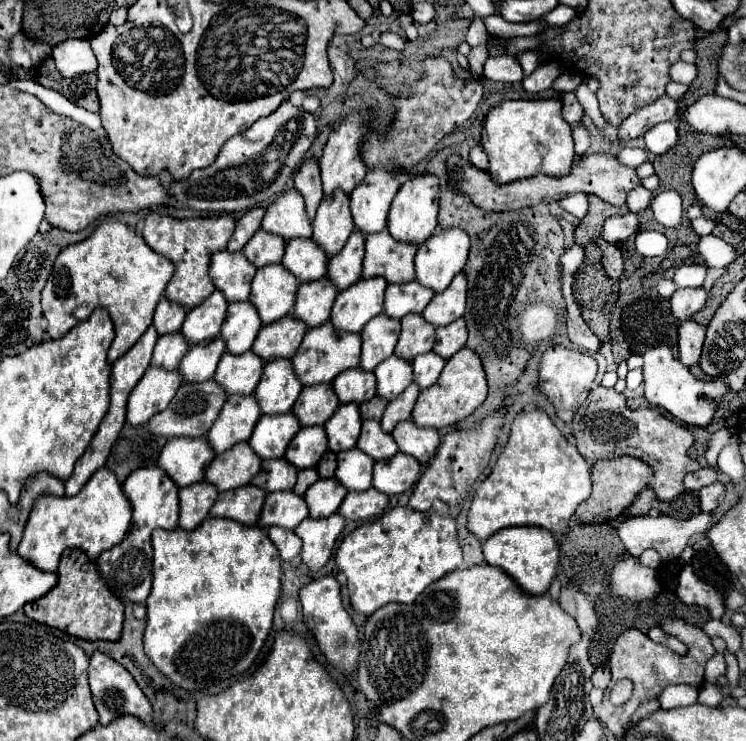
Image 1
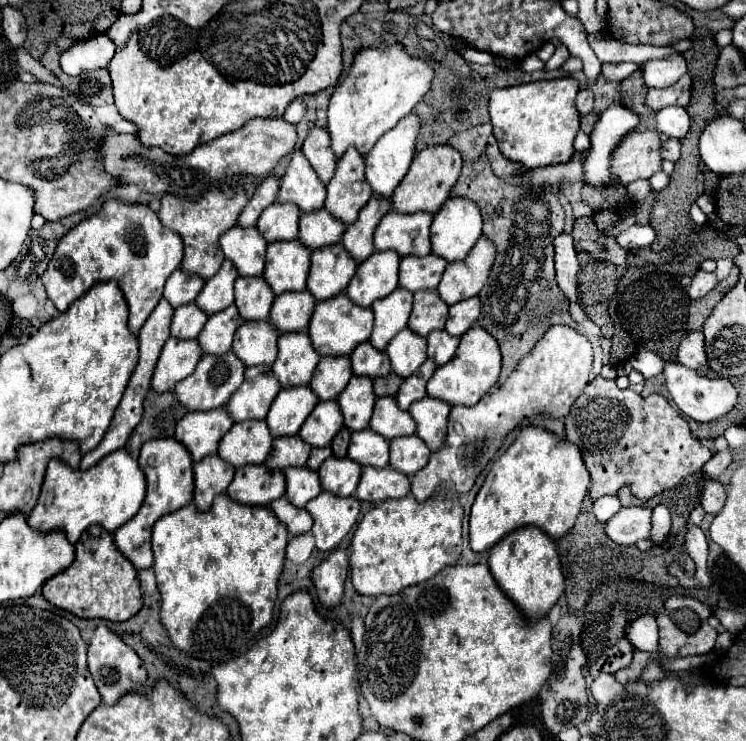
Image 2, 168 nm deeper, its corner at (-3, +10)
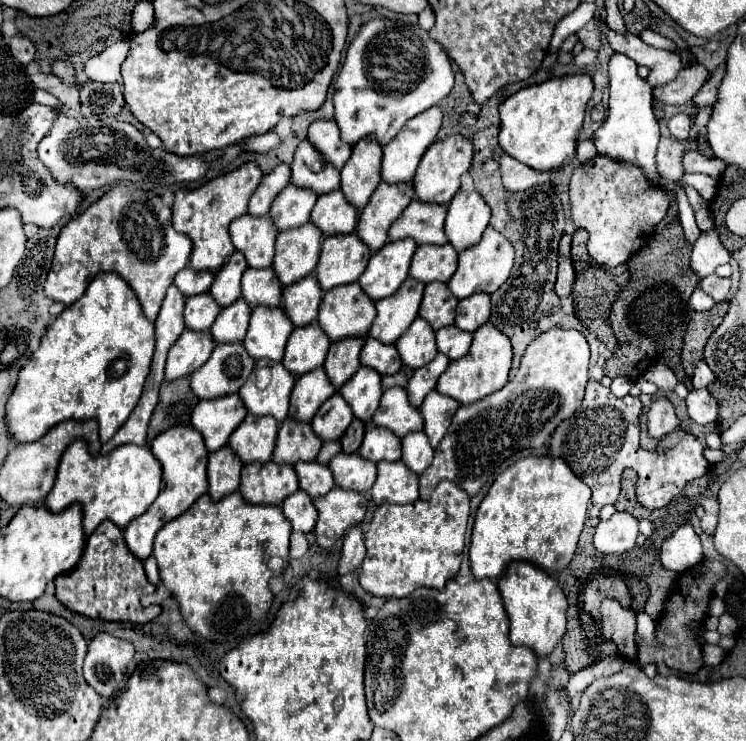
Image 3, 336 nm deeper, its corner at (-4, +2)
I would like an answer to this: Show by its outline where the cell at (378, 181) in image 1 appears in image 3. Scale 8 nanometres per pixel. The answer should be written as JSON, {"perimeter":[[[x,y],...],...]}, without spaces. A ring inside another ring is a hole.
{"perimeter":[[[431,107],[403,125],[401,133],[383,147],[381,181],[407,183],[413,179],[423,153],[435,141],[441,117],[439,107]]]}

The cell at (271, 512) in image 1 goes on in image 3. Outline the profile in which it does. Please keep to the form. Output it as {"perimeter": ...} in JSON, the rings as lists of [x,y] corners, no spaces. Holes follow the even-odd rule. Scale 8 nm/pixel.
{"perimeter":[[[317,461],[311,463],[297,463],[295,465],[299,477],[299,489],[309,493],[311,497],[323,497],[333,489],[333,475],[327,465],[319,465]]]}

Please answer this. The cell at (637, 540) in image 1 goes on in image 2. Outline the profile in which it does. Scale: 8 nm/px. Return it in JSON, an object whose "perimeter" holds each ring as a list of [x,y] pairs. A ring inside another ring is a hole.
{"perimeter":[[[620,507],[620,511],[606,521],[604,533],[618,545],[634,545],[650,537],[650,515],[652,509],[648,507]]]}

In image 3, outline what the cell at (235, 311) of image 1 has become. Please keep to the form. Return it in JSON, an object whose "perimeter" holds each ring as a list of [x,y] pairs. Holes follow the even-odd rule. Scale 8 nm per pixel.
{"perimeter":[[[247,267],[241,279],[241,299],[247,301],[251,309],[255,307],[279,307],[281,305],[281,285],[275,271],[251,269]]]}

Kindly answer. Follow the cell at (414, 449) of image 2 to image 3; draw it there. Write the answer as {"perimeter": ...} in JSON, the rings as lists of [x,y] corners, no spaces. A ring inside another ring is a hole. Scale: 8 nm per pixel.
{"perimeter":[[[423,431],[419,433],[411,433],[407,437],[401,439],[401,447],[403,447],[403,457],[401,461],[417,475],[421,475],[433,461],[433,449],[425,437]]]}

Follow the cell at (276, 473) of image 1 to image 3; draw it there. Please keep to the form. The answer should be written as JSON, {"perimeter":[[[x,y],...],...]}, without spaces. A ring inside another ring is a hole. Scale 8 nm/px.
{"perimeter":[[[285,419],[279,425],[277,445],[273,451],[273,463],[295,465],[299,461],[315,461],[321,445],[323,445],[321,439],[317,439],[309,423]]]}

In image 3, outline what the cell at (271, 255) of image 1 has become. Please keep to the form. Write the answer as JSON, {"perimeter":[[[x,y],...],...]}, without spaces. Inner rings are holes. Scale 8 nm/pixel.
{"perimeter":[[[289,183],[279,193],[279,197],[275,197],[275,201],[271,203],[269,217],[271,217],[273,225],[277,227],[277,231],[297,229],[297,227],[309,223],[315,201],[317,201],[317,195],[313,191],[299,189],[293,183]]]}

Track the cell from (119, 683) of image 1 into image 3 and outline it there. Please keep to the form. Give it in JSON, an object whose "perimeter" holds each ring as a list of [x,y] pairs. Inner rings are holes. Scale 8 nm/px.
{"perimeter":[[[97,633],[85,655],[83,677],[101,697],[109,699],[127,679],[127,669],[133,657],[135,649],[129,641],[109,633]]]}

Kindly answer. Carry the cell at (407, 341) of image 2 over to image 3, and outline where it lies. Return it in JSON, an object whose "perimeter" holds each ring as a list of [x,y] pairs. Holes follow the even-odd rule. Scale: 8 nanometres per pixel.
{"perimeter":[[[419,317],[411,323],[411,329],[407,329],[403,337],[399,337],[395,347],[399,351],[403,367],[409,367],[409,369],[421,369],[437,355],[435,333]]]}

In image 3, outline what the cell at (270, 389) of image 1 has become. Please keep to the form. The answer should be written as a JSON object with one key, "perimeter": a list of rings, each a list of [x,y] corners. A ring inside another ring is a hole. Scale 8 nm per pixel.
{"perimeter":[[[317,321],[303,329],[293,329],[285,347],[283,365],[289,373],[301,377],[323,365],[329,345],[327,335],[321,331]]]}

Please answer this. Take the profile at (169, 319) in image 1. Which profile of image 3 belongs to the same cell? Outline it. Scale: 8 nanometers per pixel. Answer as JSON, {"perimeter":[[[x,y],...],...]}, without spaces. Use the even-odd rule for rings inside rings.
{"perimeter":[[[185,267],[183,271],[177,273],[175,277],[175,287],[185,295],[185,297],[193,297],[193,295],[203,295],[209,291],[211,283],[213,283],[213,273],[207,271],[193,271],[189,267]]]}

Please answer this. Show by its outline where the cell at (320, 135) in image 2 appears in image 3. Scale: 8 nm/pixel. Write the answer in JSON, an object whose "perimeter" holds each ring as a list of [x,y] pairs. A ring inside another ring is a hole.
{"perimeter":[[[335,121],[311,123],[307,139],[311,139],[311,145],[323,155],[329,165],[335,165],[335,169],[341,169],[351,157],[351,147],[341,141],[339,127],[335,125]]]}

